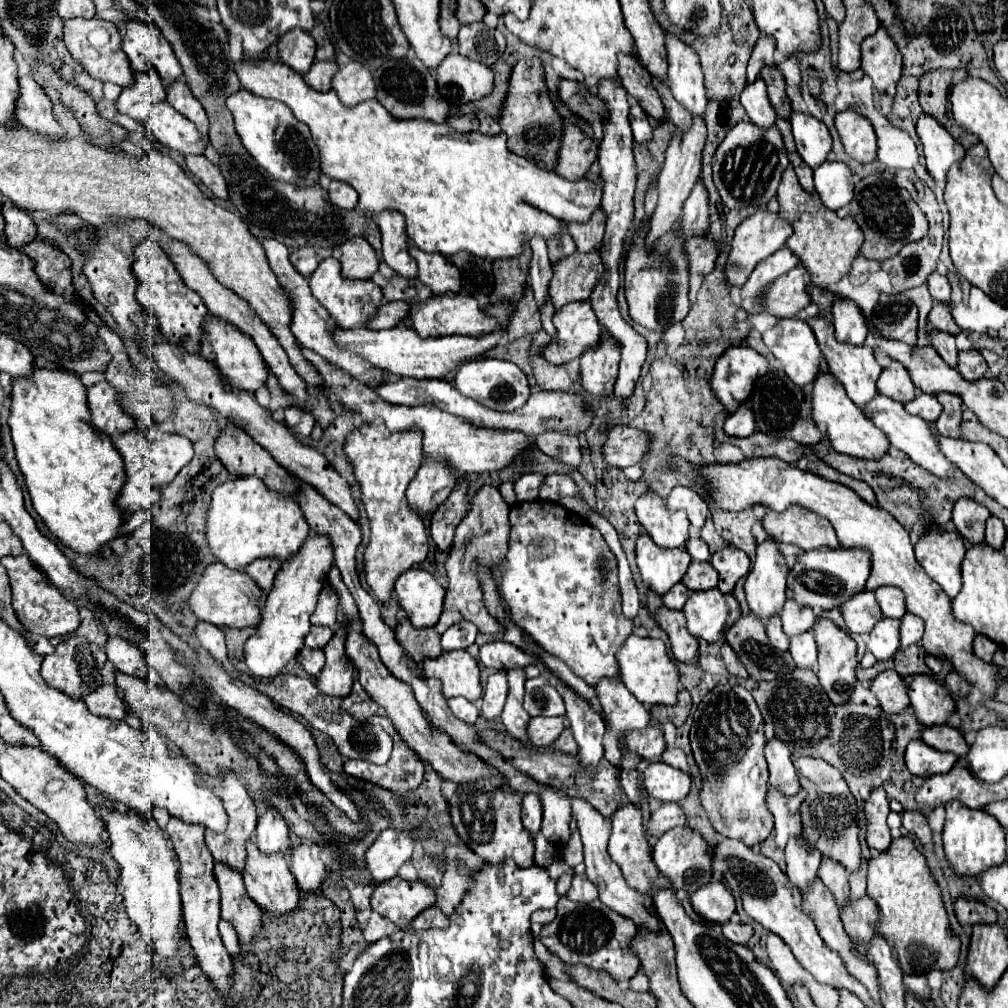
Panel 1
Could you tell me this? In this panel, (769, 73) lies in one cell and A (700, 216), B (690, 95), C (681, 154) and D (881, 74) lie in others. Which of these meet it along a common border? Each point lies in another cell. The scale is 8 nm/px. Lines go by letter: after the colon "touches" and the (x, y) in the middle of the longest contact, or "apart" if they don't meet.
A: apart
B: apart
C: apart
D: apart

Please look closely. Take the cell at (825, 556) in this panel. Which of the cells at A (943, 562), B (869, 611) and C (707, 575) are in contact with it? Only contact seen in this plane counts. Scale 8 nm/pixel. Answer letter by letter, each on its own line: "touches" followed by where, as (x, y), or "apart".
A: apart
B: touches (851, 597)
C: apart

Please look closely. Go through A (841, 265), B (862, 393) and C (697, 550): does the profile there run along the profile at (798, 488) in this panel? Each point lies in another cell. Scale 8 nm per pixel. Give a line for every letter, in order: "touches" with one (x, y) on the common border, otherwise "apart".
A: apart
B: apart
C: apart

